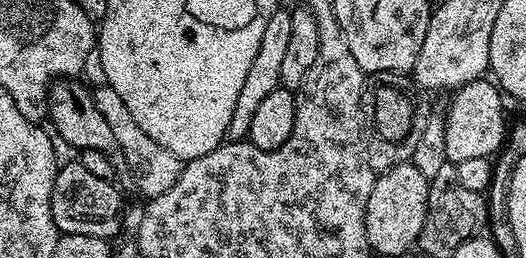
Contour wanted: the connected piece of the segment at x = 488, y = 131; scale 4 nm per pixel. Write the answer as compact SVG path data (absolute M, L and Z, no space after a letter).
M480 78L454 89L452 96L455 97L443 116L448 161L457 165L469 158L494 157L503 147L509 131L509 120L503 117L505 109L500 89L490 79Z

